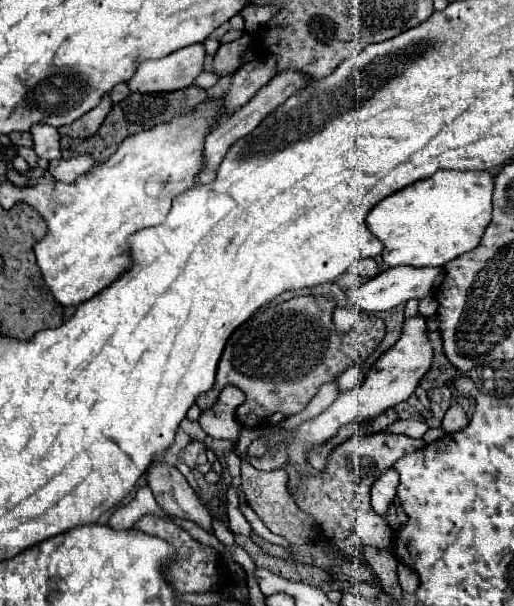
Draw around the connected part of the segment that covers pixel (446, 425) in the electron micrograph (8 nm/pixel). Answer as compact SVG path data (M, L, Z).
M460 403L450 405L450 409L446 411L446 415L442 419L442 429L446 433L456 433L456 431L464 429L466 425L468 425L468 421L466 421L466 413L464 413L462 405Z

